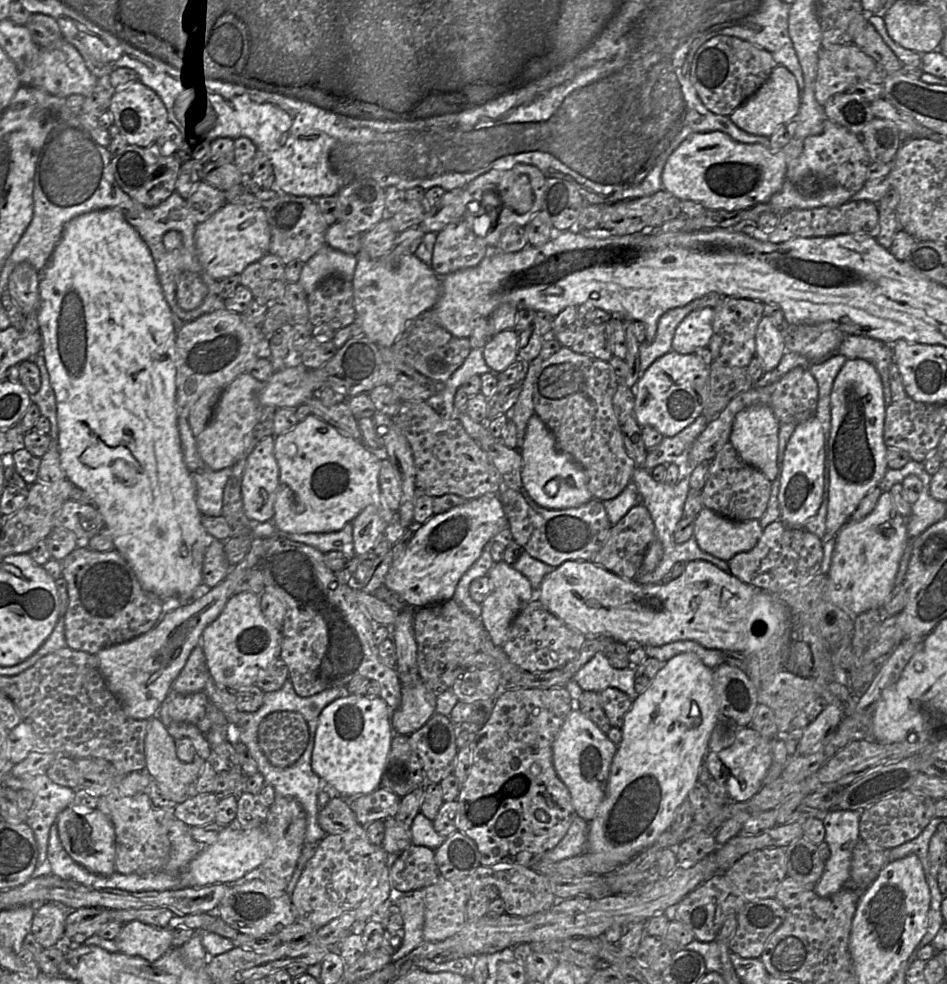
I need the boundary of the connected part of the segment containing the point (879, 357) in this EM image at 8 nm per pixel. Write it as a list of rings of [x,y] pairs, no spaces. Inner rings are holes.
[[[846,335],[837,353],[847,359],[860,358],[869,361],[881,377],[886,407],[892,402],[889,369],[893,360],[893,344],[861,335]]]

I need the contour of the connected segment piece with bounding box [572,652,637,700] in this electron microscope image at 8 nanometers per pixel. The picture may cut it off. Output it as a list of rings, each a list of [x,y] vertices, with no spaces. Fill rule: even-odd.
[[[603,652],[596,653],[572,677],[583,691],[600,692],[608,687],[617,688],[632,700],[637,696],[634,689],[635,667],[617,669],[611,666]]]

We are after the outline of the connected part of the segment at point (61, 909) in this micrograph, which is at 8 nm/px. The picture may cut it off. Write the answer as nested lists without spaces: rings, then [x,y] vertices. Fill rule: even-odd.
[[[60,902],[36,906],[31,930],[44,948],[54,947],[64,936],[70,909]]]

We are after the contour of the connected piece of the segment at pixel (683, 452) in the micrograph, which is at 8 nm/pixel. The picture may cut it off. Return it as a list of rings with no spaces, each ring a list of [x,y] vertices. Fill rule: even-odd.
[[[704,415],[673,437],[663,437],[661,442],[647,451],[644,469],[651,471],[660,464],[682,464],[687,466],[687,453],[697,436],[706,428],[709,421]]]

